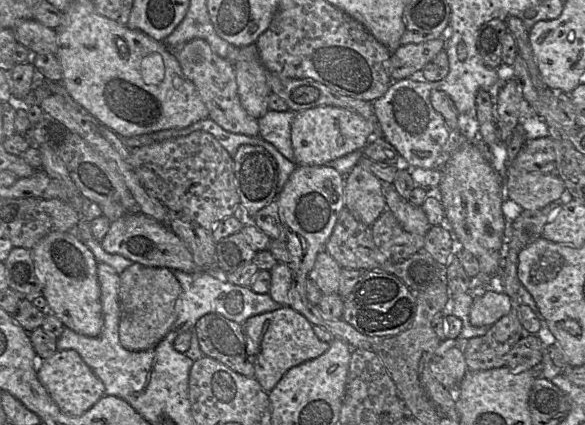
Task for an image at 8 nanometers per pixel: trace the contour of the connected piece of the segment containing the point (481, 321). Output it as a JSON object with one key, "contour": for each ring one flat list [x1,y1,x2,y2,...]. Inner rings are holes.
{"contour":[[487,289,484,293,474,297,469,312,469,321,474,327,490,327,507,315,511,309,511,300,507,294]]}

